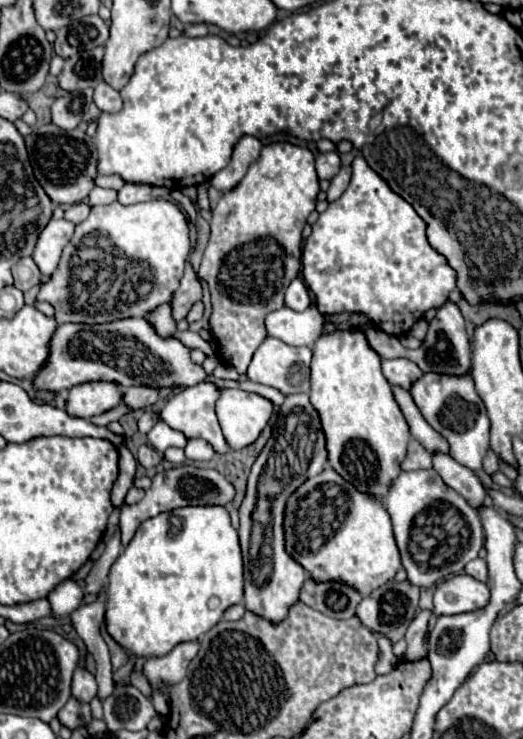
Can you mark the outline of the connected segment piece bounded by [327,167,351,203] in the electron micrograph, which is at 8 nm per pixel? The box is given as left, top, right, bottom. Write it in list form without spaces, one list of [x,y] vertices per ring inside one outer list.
[[[341,167],[341,171],[331,179],[331,187],[327,191],[327,201],[333,203],[335,199],[339,199],[343,195],[343,191],[347,189],[351,179],[351,169],[349,167]]]

